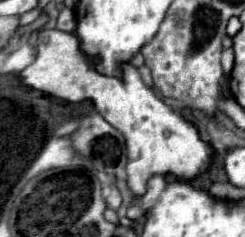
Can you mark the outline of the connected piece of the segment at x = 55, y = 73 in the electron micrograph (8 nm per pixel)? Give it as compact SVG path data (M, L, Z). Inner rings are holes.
M41 30L39 44L37 44L37 60L21 72L21 78L27 86L47 92L51 96L63 98L67 102L81 102L85 98L95 102L95 108L103 114L103 118L107 118L107 122L111 122L111 126L115 126L125 136L127 156L131 158L127 162L127 186L135 198L141 198L147 192L147 182L155 174L159 176L173 174L175 178L181 178L181 180L193 180L201 170L209 170L209 166L213 164L215 148L201 138L195 124L185 120L181 114L173 112L161 98L153 94L149 86L143 84L135 66L125 62L121 64L121 72L123 72L121 76L105 76L105 74L99 74L93 64L95 64L95 58L83 54L81 42L77 36L61 30Z

